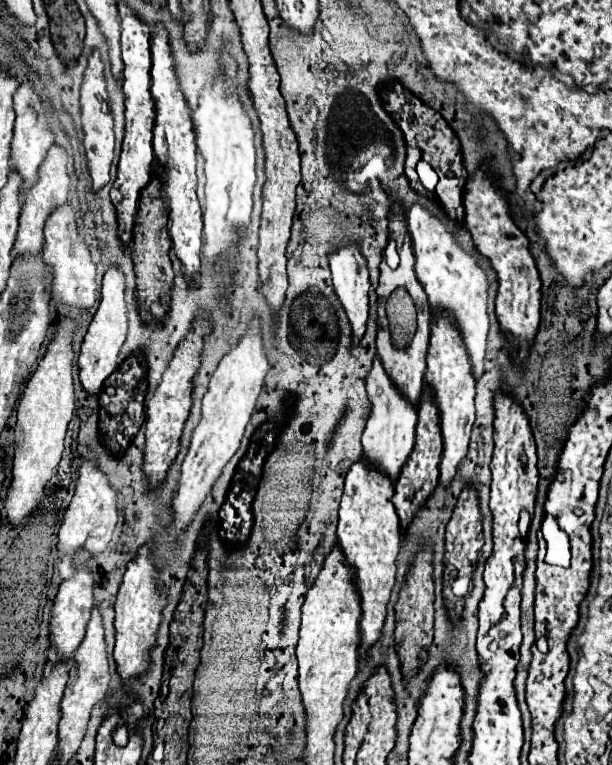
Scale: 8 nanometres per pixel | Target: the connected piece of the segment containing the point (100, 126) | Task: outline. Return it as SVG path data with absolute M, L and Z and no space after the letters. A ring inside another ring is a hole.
M95 51L89 57L89 67L85 71L85 79L81 85L81 119L83 119L83 145L87 155L87 167L93 181L93 191L99 191L109 183L109 167L113 161L113 117L107 103L107 91L105 91L105 79L103 79L103 63L99 59L99 53Z

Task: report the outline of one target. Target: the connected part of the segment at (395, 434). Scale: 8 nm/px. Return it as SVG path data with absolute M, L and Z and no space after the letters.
M375 357L373 369L365 379L367 393L371 399L371 415L367 419L367 427L363 431L363 455L361 461L369 467L375 467L391 481L397 481L401 475L401 467L407 463L413 445L415 445L415 423L417 423L417 409L409 405L409 401L393 387L391 379L385 375L381 361Z

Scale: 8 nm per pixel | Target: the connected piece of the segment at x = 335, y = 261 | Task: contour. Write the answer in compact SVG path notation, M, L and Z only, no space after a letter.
M347 245L329 255L329 265L333 273L335 295L341 301L351 325L351 341L357 345L365 335L369 311L369 271L365 257L361 257L357 245Z

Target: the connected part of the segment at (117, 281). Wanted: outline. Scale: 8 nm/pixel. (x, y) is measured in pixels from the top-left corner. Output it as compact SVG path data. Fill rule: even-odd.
M109 267L105 277L103 277L103 287L101 287L101 303L97 307L97 313L87 329L87 335L81 345L81 353L77 359L79 367L79 379L81 387L89 395L97 395L105 383L105 379L119 367L117 355L121 351L121 345L127 335L127 309L125 309L125 277L119 269Z

